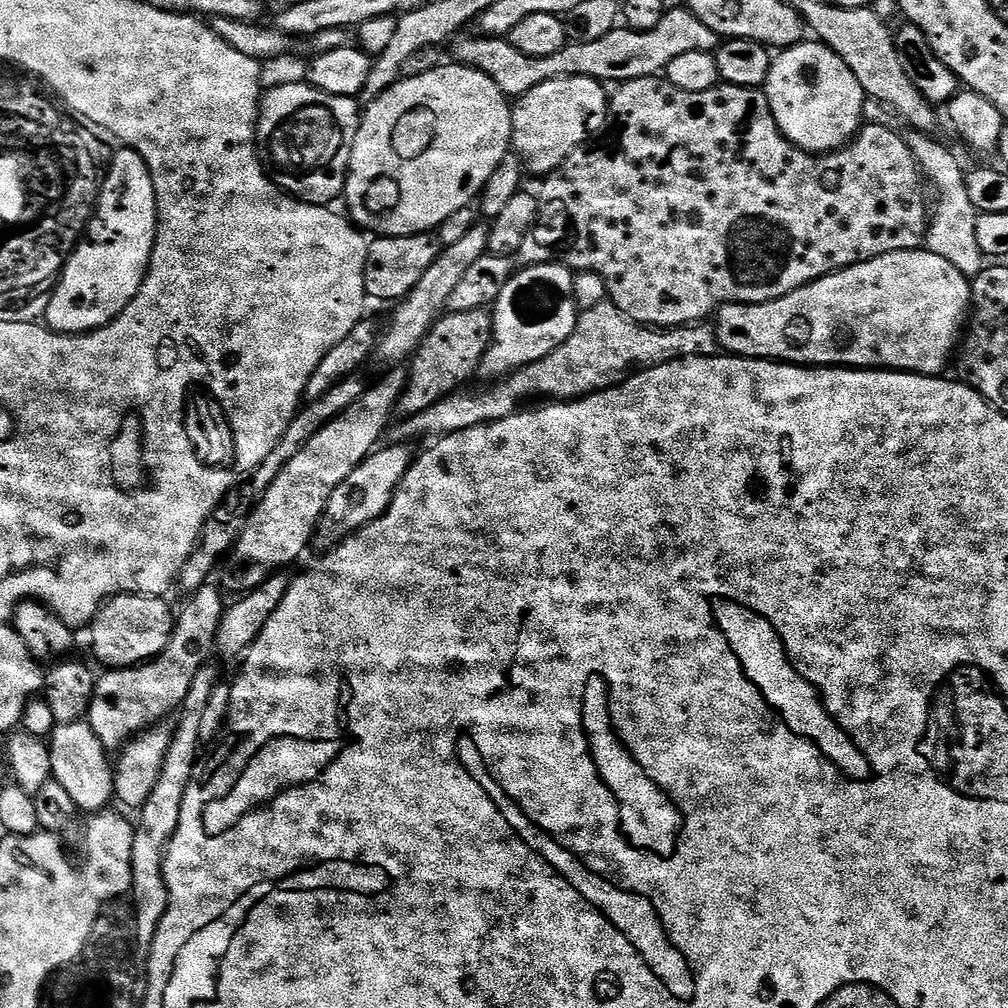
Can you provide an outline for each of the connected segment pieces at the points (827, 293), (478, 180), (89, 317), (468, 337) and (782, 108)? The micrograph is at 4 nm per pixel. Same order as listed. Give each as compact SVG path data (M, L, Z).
M927 250L891 252L844 268L840 272L831 272L777 300L761 304L722 304L715 313L714 327L720 347L725 353L747 356L750 360L940 376L948 359L951 356L953 359L957 351L962 325L969 315L971 302L972 286L969 277L950 266L946 258L938 258L938 254Z
M445 62L438 70L430 70L430 74L418 74L418 78L403 77L397 80L394 86L390 86L390 90L386 90L376 100L371 101L367 107L363 109L354 150L350 154L348 181L344 187L343 199L348 200L346 212L352 223L365 233L375 234L377 237L409 236L439 229L440 224L446 222L446 218L450 218L450 214L469 207L483 193L486 182L490 182L490 174L498 170L502 158L509 156L512 148L513 105L509 97L505 96L503 90L496 85L494 78L490 78L478 68L467 68L464 64Z
M127 146L122 149L122 154L118 158L114 158L114 162L108 165L107 170L107 189L102 194L103 205L100 220L97 221L96 228L92 229L90 240L82 245L80 253L72 258L72 265L66 269L64 288L60 288L60 292L56 292L56 297L52 299L52 312L48 312L48 316L52 316L52 324L56 324L56 328L105 328L139 294L140 288L144 285L144 276L148 273L148 264L152 261L152 251L156 245L156 182L154 173L149 170L147 159L139 156L135 150Z
M479 308L465 312L448 312L436 321L428 336L410 361L408 389L400 399L398 409L401 417L407 418L430 410L439 400L459 393L460 388L480 371L480 363L492 344L491 311Z
M821 42L808 43L783 49L773 59L766 95L774 122L788 141L804 152L834 152L860 131L866 97L850 66L834 50Z

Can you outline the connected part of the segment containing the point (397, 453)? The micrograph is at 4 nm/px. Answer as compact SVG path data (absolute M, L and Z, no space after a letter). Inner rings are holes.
M392 442L389 448L384 447L377 447L372 455L366 457L350 473L350 478L346 478L346 482L342 482L342 486L338 486L338 490L334 490L334 494L330 496L330 502L322 514L320 524L316 527L315 547L324 548L320 550L335 548L347 536L353 536L361 528L380 519L385 510L391 506L402 478L406 478L406 474L412 469L414 452L411 452L408 449L411 447L404 442Z

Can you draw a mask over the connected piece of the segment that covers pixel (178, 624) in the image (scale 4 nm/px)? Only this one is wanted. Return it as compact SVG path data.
M209 582L203 584L201 588L195 589L191 593L192 601L181 612L179 609L174 620L172 640L162 655L155 656L146 664L138 664L135 668L112 668L105 676L101 675L97 679L86 723L94 730L94 734L98 734L104 748L109 750L123 749L141 734L147 733L164 722L164 719L175 708L179 709L183 705L186 694L190 694L190 682L194 682L198 670L206 667L211 661L208 659L216 652L216 635L226 611L226 603L224 604L225 593L223 591L220 593L214 585L215 583Z

